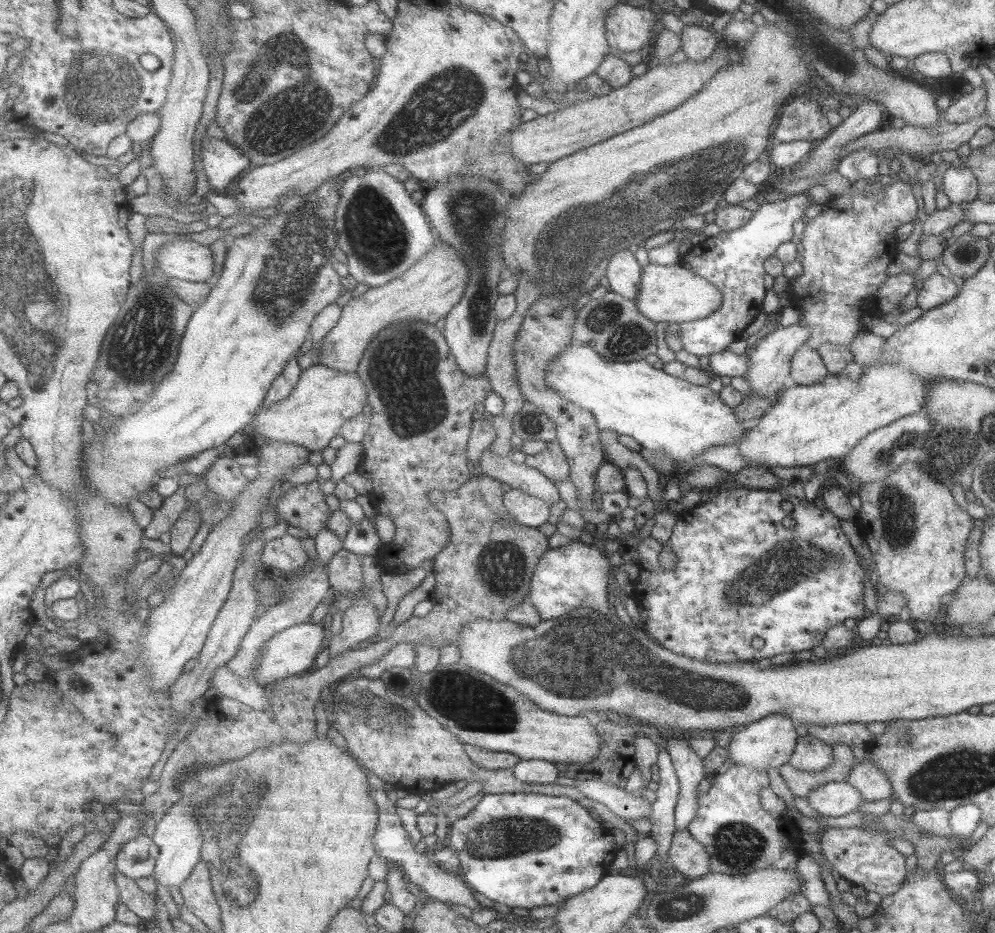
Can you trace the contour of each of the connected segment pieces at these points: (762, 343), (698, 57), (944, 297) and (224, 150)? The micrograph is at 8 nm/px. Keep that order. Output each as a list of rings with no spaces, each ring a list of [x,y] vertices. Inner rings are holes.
[[[792,324],[788,327],[776,327],[762,340],[755,340],[755,345],[748,351],[749,370],[743,377],[750,386],[751,392],[758,397],[774,397],[786,387],[795,384],[791,378],[792,358],[798,348],[808,341],[810,328]]]
[[[695,24],[685,26],[681,34],[681,49],[690,62],[702,62],[712,56],[712,52],[721,44],[721,37],[713,30]]]
[[[939,272],[923,280],[922,288],[918,290],[918,306],[924,311],[932,310],[940,304],[946,304],[959,294],[961,288],[954,283],[954,279],[944,277]]]
[[[210,137],[203,139],[202,158],[210,184],[218,193],[228,190],[232,183],[246,168],[252,166],[252,160],[243,149],[228,139]]]

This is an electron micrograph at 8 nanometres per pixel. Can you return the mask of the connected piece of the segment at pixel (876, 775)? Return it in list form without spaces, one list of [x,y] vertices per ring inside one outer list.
[[[862,760],[860,763],[855,764],[852,771],[848,773],[847,781],[854,788],[858,788],[858,792],[862,794],[862,798],[866,802],[891,798],[894,792],[886,772],[882,772],[876,766],[876,762],[872,762],[872,760]]]

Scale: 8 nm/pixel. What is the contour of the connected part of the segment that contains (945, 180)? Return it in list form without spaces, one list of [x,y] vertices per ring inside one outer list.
[[[967,165],[948,167],[942,178],[941,188],[949,200],[956,204],[975,201],[979,192],[978,180]]]

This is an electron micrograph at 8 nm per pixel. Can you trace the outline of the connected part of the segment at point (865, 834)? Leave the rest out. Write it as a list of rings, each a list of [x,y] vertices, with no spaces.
[[[829,828],[823,832],[822,851],[826,855],[832,869],[840,873],[840,877],[854,885],[860,885],[867,892],[874,892],[882,898],[895,894],[905,882],[906,858],[892,848],[883,834],[863,828]]]

